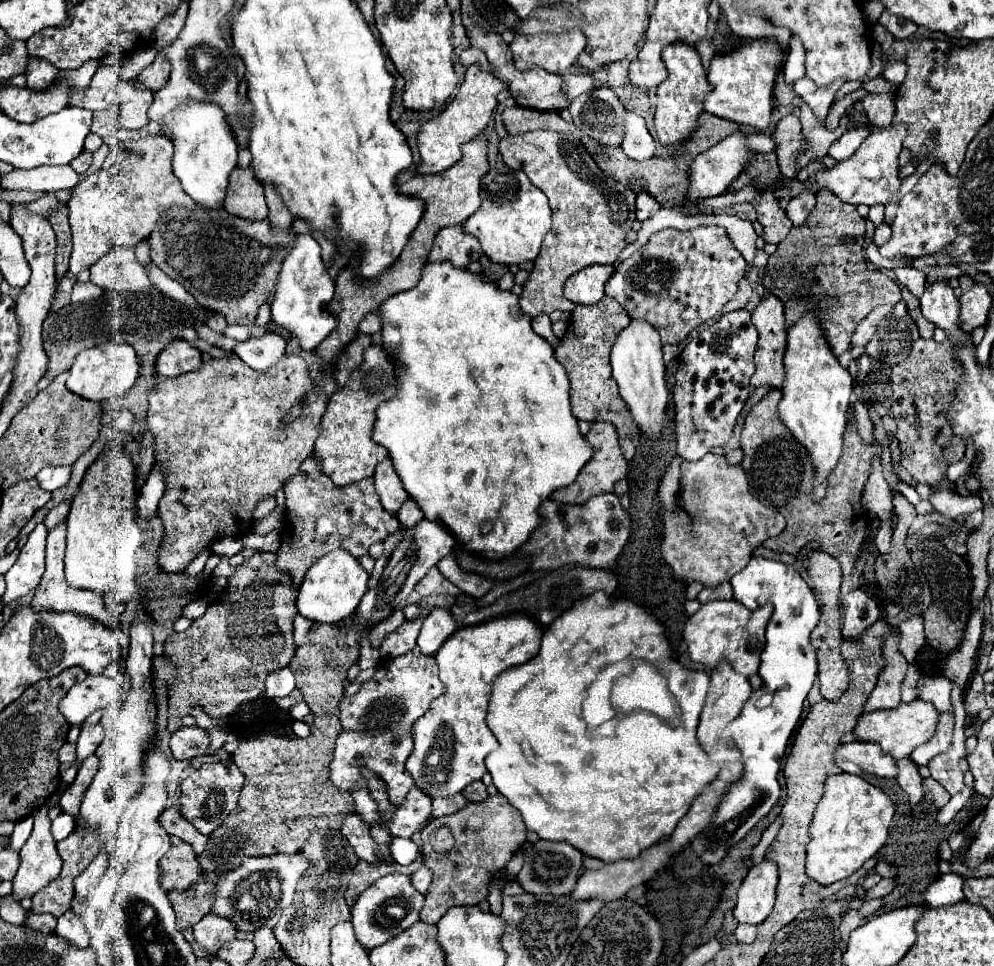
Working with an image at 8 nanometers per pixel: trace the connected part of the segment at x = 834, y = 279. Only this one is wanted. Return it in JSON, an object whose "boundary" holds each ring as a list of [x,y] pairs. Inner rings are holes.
{"boundary":[[[824,189],[816,195],[816,207],[812,209],[808,221],[802,227],[794,227],[788,233],[788,237],[778,245],[776,253],[770,255],[766,273],[764,273],[764,287],[780,301],[784,301],[786,327],[792,327],[804,313],[816,311],[822,317],[826,339],[836,357],[850,347],[852,331],[874,307],[880,307],[886,303],[894,305],[900,301],[900,287],[882,271],[868,267],[864,247],[862,247],[864,235],[866,235],[866,219],[858,215],[856,207],[842,203],[840,199],[836,199],[832,191]]]}

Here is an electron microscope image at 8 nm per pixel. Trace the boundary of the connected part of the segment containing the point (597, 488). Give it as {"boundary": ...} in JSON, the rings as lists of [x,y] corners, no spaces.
{"boundary":[[[592,423],[590,433],[586,435],[588,443],[592,447],[596,447],[596,457],[592,457],[584,469],[580,471],[580,475],[576,477],[576,481],[568,487],[558,489],[552,499],[560,501],[560,503],[572,503],[572,505],[582,505],[586,503],[590,497],[600,495],[600,493],[612,493],[614,485],[626,477],[628,473],[628,463],[626,459],[622,459],[622,451],[620,451],[620,443],[618,443],[618,435],[616,435],[616,427],[612,427],[612,423]]]}

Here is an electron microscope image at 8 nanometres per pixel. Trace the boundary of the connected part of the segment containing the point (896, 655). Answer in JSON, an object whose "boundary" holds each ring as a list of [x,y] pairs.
{"boundary":[[[896,631],[896,635],[892,633],[884,639],[882,653],[884,653],[884,659],[888,663],[882,669],[878,683],[864,705],[864,713],[876,711],[876,709],[892,709],[892,707],[898,707],[902,703],[900,701],[900,685],[906,677],[908,663],[904,659],[904,655],[900,655],[900,651],[898,651],[898,639],[900,639],[898,631]]]}

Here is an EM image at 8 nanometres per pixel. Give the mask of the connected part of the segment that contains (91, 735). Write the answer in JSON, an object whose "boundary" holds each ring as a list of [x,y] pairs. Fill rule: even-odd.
{"boundary":[[[100,723],[82,725],[82,733],[76,743],[76,761],[82,763],[88,755],[92,755],[102,743],[102,739],[104,739],[104,727],[100,727]]]}

